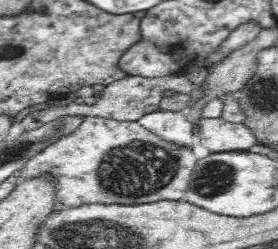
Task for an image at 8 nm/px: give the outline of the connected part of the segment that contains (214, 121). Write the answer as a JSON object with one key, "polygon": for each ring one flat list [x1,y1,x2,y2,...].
{"polygon":[[203,118,200,121,201,145,211,154,229,151,248,151,256,145,256,137,243,124,218,118]]}

